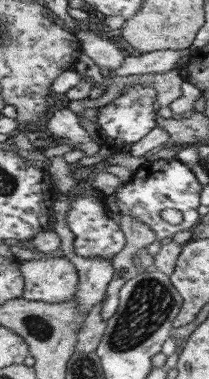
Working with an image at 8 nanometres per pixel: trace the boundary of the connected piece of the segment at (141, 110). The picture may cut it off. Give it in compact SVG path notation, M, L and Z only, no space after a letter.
M142 82L128 85L115 100L97 109L95 123L103 130L104 143L112 149L141 140L149 130L155 128L155 106L157 92Z

